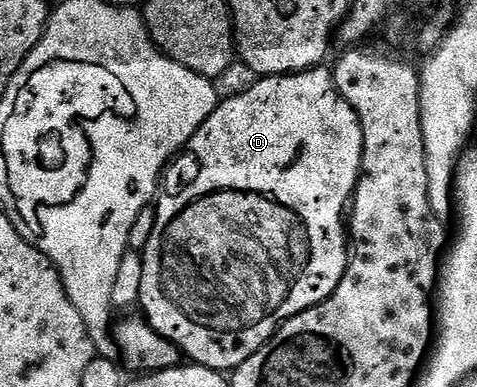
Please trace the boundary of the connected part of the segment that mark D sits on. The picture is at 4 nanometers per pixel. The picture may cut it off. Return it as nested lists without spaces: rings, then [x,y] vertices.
[[[324,68],[307,69],[301,73],[284,73],[280,77],[260,77],[254,83],[254,87],[250,87],[250,91],[242,91],[242,95],[223,98],[217,104],[216,110],[210,115],[210,119],[206,119],[206,123],[202,123],[202,127],[198,127],[198,131],[190,138],[183,152],[165,168],[162,174],[162,184],[158,189],[158,200],[154,205],[156,211],[154,231],[150,235],[150,243],[146,243],[146,247],[142,251],[144,270],[142,271],[142,291],[140,292],[138,305],[139,308],[144,308],[142,310],[142,316],[145,321],[150,323],[150,327],[154,327],[154,331],[158,331],[158,335],[166,338],[171,345],[179,347],[181,354],[191,364],[201,365],[207,369],[215,369],[217,371],[235,371],[239,365],[246,363],[246,359],[250,359],[250,355],[254,355],[254,351],[262,348],[276,334],[276,330],[284,322],[289,321],[294,315],[298,315],[302,311],[306,311],[310,307],[314,307],[318,303],[325,301],[338,287],[338,283],[342,283],[350,256],[350,237],[346,232],[346,210],[349,208],[352,194],[356,192],[356,184],[360,181],[360,168],[362,167],[362,159],[364,158],[364,132],[362,131],[362,123],[358,119],[354,107],[350,107],[350,103],[346,103],[346,99],[342,99],[342,95],[336,86],[333,70],[331,68]]]

